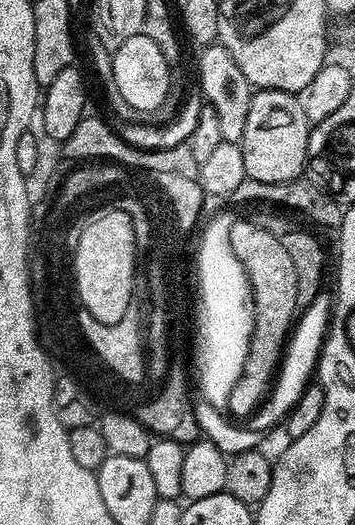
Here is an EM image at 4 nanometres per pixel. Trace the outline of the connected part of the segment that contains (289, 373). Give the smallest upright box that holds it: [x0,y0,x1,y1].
[248,291,333,432]

